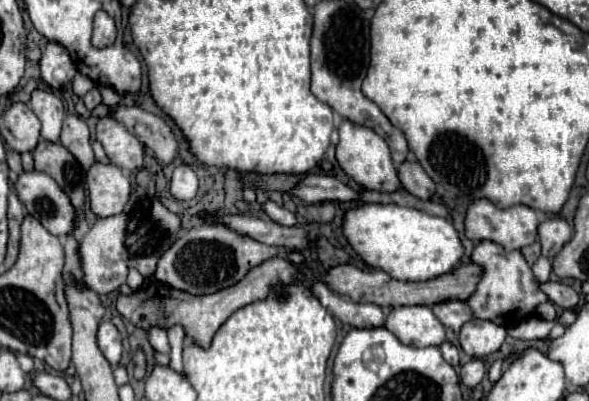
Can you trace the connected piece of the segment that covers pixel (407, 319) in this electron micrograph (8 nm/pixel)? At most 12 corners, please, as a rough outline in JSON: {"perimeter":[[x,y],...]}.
{"perimeter":[[395,307],[385,327],[405,345],[445,341],[431,307]]}

